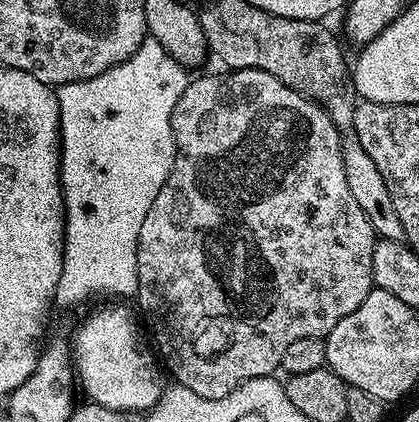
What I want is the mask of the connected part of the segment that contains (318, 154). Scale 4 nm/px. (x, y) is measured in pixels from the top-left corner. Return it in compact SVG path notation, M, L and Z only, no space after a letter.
M233 69L220 72L224 73L217 77L193 76L174 107L172 134L176 140L176 161L162 191L158 191L158 199L154 199L150 211L146 211L142 231L138 231L136 252L138 287L134 301L140 304L148 320L147 332L150 337L152 332L154 345L156 340L155 348L162 358L163 368L171 376L172 373L176 376L173 377L175 384L190 387L190 391L194 391L194 395L202 395L202 399L222 399L250 379L273 376L280 369L286 347L297 339L327 338L339 321L346 319L346 315L350 315L350 311L354 311L354 307L358 307L374 287L372 268L374 247L378 240L376 232L370 227L370 219L366 219L346 183L340 132L334 127L327 111L317 101L286 87L286 83L274 79L274 75L266 71Z

